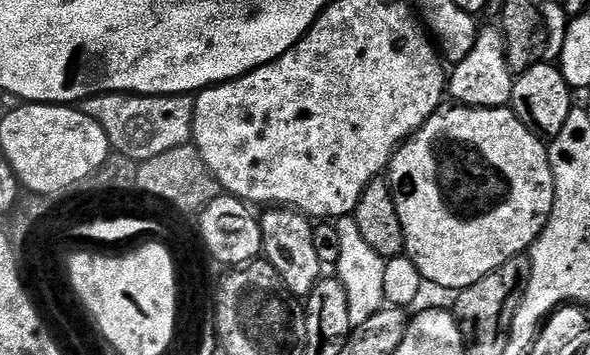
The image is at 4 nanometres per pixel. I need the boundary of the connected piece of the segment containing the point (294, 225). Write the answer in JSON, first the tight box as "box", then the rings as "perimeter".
{"box":[259,208,325,299],"perimeter":[[[267,208],[259,218],[259,227],[263,237],[262,257],[281,276],[285,288],[296,299],[306,299],[318,284],[325,267],[317,260],[317,251],[313,249],[313,222],[307,215],[290,208]]]}

